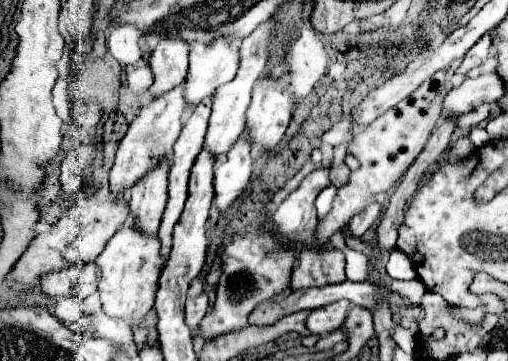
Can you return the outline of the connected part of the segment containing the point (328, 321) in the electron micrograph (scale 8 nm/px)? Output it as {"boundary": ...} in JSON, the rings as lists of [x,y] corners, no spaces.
{"boundary":[[[338,300],[334,304],[326,304],[322,308],[312,310],[306,318],[306,328],[318,336],[326,336],[334,332],[344,322],[348,314],[348,304],[350,304],[348,300]]]}

